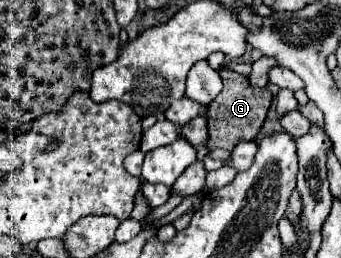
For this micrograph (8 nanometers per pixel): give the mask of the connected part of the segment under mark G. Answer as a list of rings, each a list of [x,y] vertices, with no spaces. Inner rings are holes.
[[[222,69],[220,71],[220,77],[224,81],[224,89],[222,93],[208,105],[208,129],[210,129],[210,137],[208,137],[208,147],[210,149],[228,149],[232,151],[232,147],[236,147],[236,143],[240,141],[252,141],[264,119],[266,119],[266,113],[270,109],[270,103],[272,103],[272,93],[264,87],[264,89],[258,89],[258,87],[252,87],[248,83],[248,77],[244,75],[238,75],[234,71],[228,71],[228,69]]]

